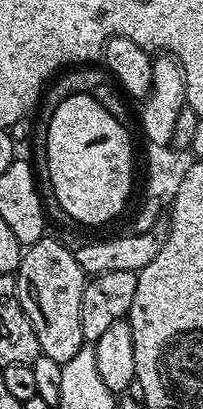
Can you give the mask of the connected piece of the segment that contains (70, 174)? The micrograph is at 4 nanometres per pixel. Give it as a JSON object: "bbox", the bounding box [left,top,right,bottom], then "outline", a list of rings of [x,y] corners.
{"bbox":[46,95,132,227],"outline":[[[71,95],[54,109],[54,113],[48,120],[48,170],[46,172],[50,185],[54,189],[54,197],[58,197],[58,205],[67,213],[69,220],[74,224],[85,223],[88,227],[96,227],[99,223],[108,223],[115,215],[120,215],[124,211],[124,206],[128,203],[128,194],[132,191],[132,139],[128,136],[128,131],[124,128],[125,124],[116,119],[104,107],[103,103],[97,101],[95,95]]]}

